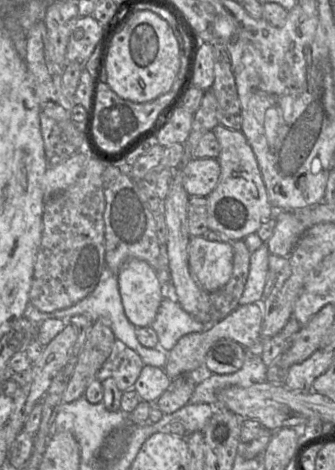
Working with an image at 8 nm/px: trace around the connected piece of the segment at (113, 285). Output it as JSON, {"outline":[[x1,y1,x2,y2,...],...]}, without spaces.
{"outline":[[105,266,95,289,76,304,52,312,42,312,38,310,34,305,32,305,30,302,28,302,23,317,26,317,35,324,40,324,46,319,57,318,68,320,75,315,85,315,86,317,91,317,93,321,107,320,108,326,110,326,117,341,135,350,141,357,144,365,151,365,164,369,167,362,167,355,161,352,160,350,155,349,155,347,144,347,138,341,136,336,137,327,135,327,127,318,122,304,122,298,118,284,118,274,113,273,107,266]]}

